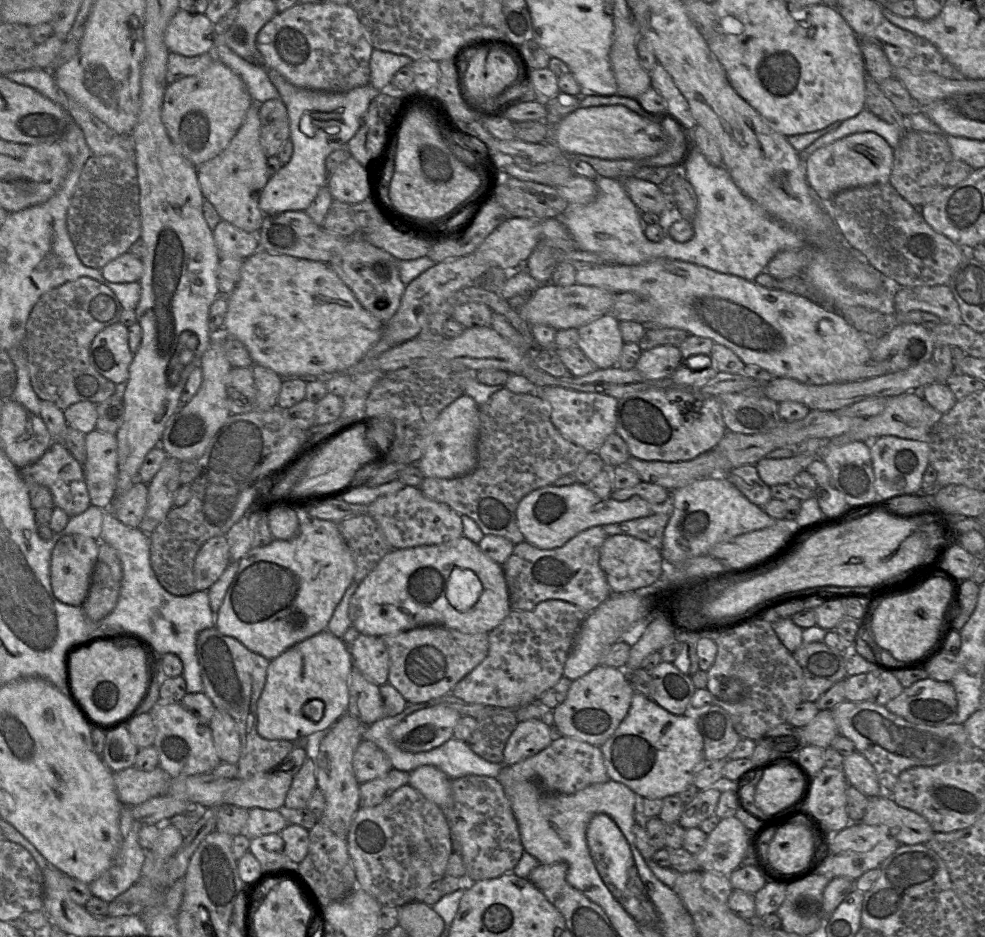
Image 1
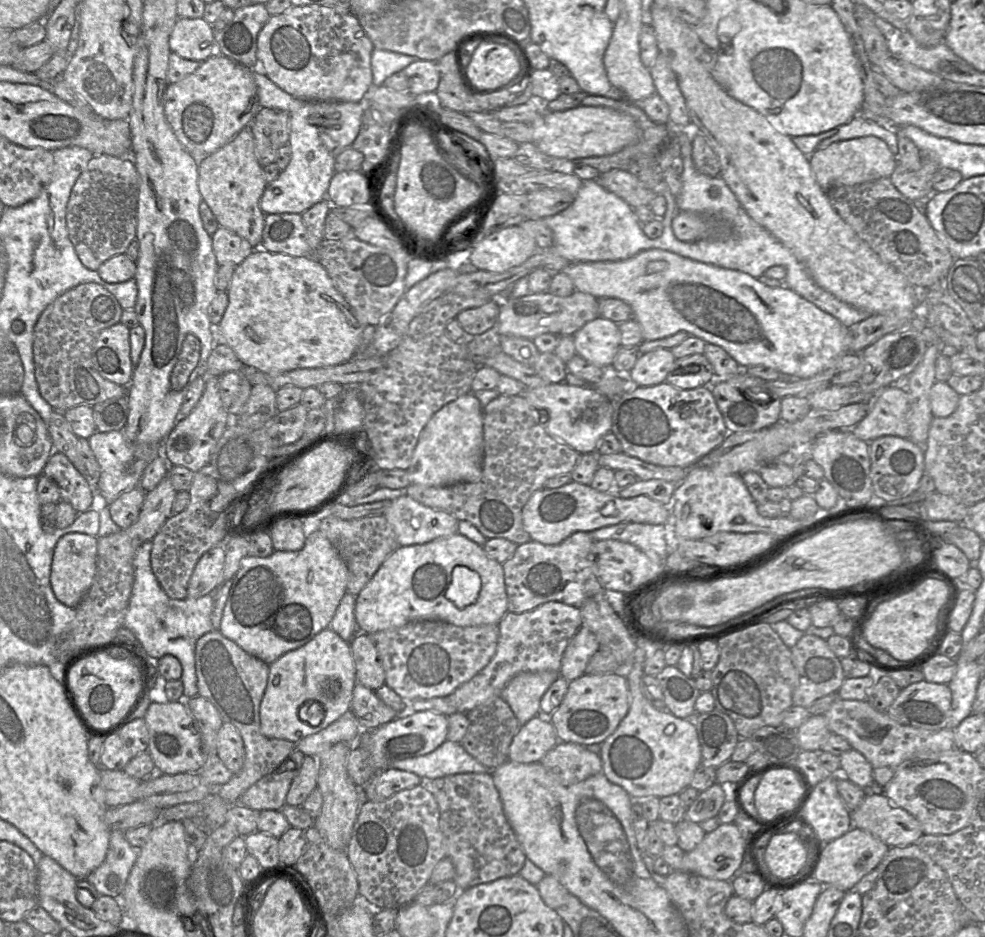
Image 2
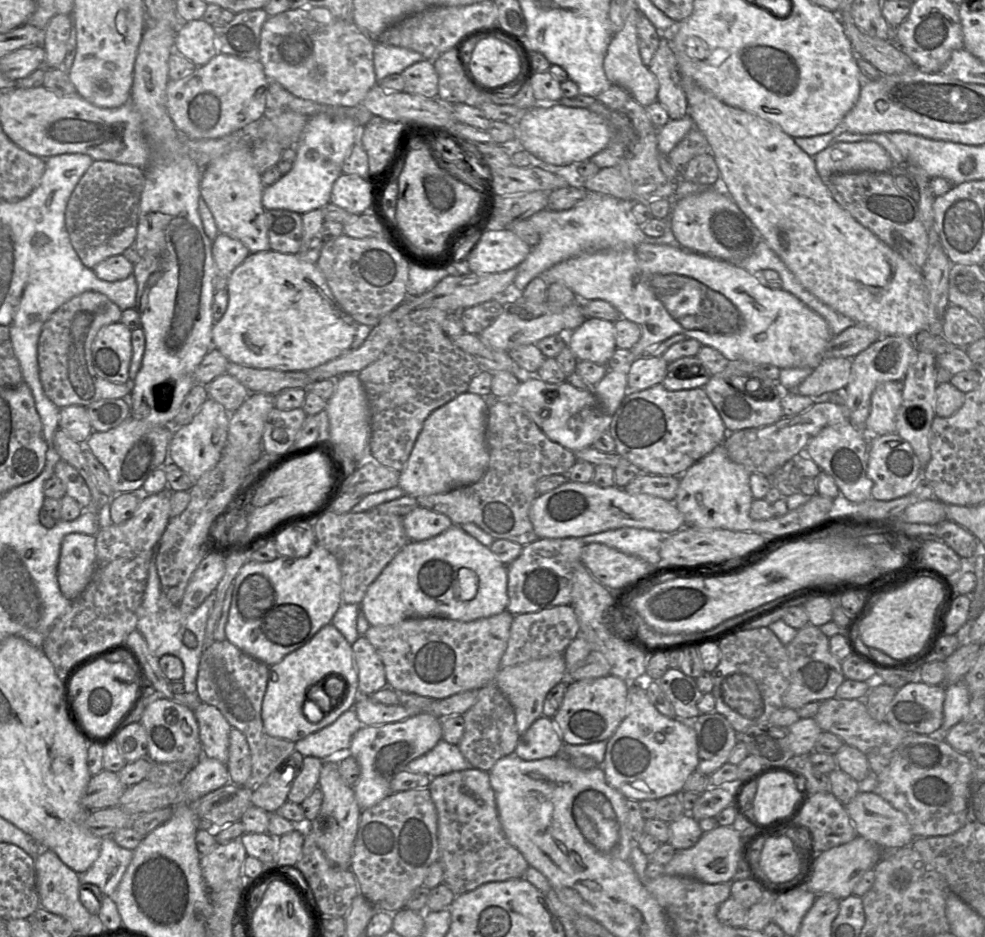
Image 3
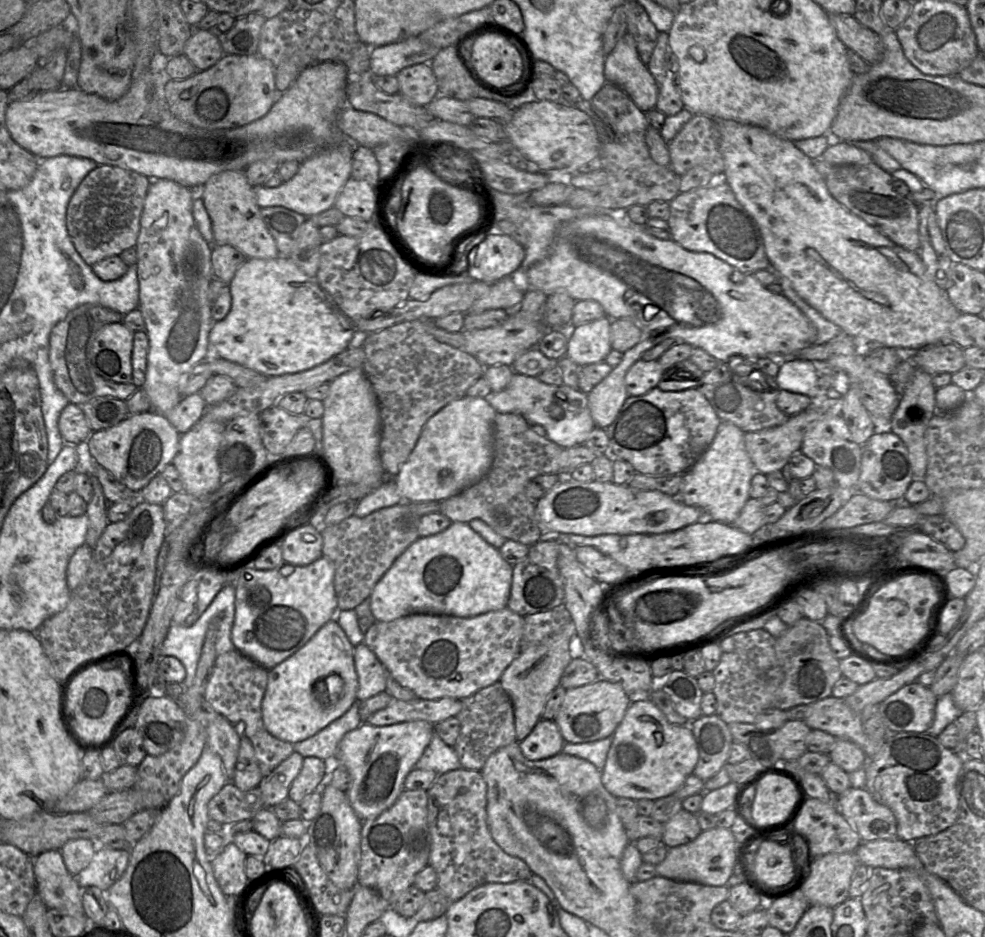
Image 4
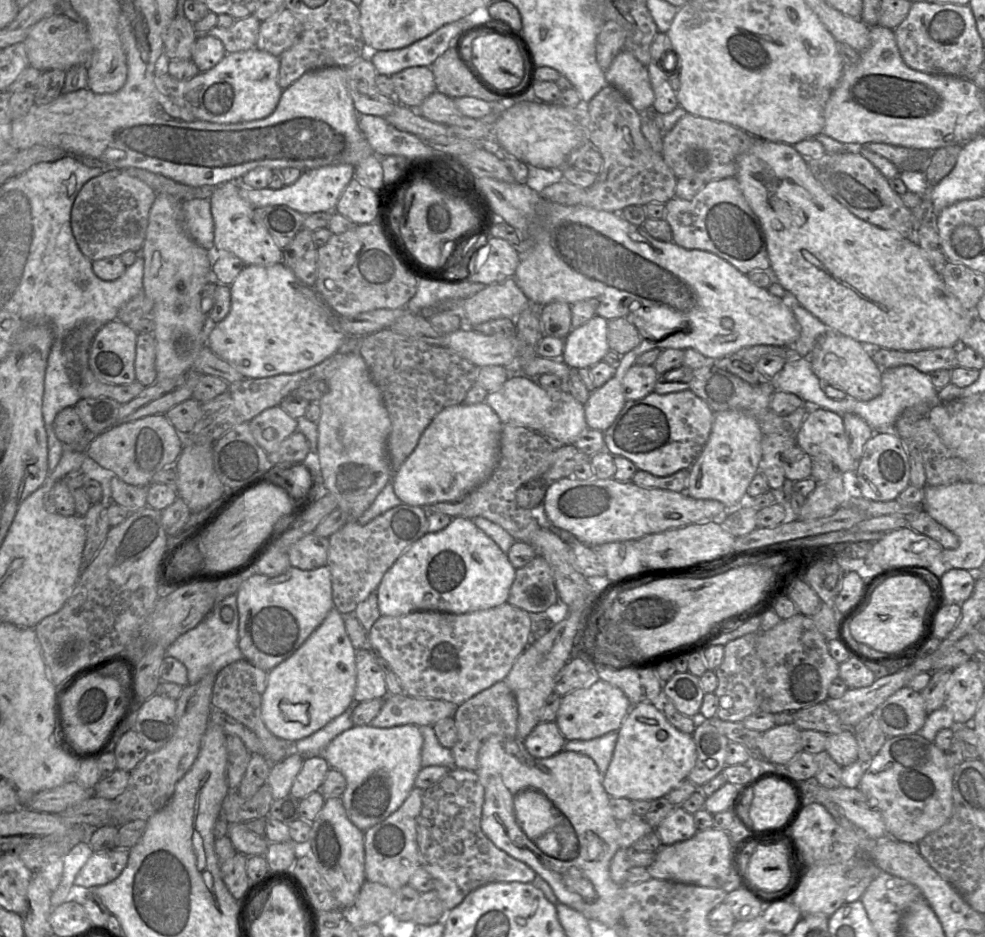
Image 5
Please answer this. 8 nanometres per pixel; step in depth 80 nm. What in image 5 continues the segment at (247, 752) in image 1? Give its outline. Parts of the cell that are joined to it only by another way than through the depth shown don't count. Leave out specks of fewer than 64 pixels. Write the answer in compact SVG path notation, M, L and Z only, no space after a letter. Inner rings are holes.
M245 658L225 666L215 676L211 694L211 707L218 708L253 731L261 741L262 756L273 765L293 751L293 744L276 737L263 722L261 698L267 685L267 673Z

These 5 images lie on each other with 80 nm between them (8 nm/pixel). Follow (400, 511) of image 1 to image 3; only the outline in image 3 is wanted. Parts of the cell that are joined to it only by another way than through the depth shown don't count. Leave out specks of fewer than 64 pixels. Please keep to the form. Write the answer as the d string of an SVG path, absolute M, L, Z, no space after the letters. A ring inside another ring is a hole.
M420 506L403 516L402 522L409 541L435 537L454 525L449 517Z

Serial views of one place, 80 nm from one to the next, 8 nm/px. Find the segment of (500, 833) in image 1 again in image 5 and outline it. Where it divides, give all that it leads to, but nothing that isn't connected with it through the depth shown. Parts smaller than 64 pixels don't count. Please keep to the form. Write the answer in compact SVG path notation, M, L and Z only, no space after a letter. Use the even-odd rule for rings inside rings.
M452 768L435 785L425 790L423 806L417 818L417 842L421 855L421 866L431 875L434 889L438 893L446 913L458 906L474 890L492 883L533 883L538 876L525 863L497 848L483 833L481 827L485 791L477 772Z

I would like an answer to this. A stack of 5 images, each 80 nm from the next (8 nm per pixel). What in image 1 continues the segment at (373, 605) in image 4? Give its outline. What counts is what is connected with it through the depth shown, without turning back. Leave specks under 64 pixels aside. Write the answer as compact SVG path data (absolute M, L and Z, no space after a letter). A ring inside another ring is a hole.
M465 536L438 545L422 545L403 549L392 549L376 564L373 570L358 584L349 603L349 618L351 626L356 628L360 634L384 637L399 632L411 630L424 625L440 625L458 630L462 633L488 633L494 629L511 611L509 592L504 576L502 565L485 555L474 543Z

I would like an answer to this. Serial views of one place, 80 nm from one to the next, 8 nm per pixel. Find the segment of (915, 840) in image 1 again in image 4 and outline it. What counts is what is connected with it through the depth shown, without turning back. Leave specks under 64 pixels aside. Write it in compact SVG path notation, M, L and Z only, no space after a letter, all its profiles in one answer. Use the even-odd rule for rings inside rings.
M849 788L839 794L839 812L853 825L863 842L897 838L897 821L887 806L877 802L865 789Z

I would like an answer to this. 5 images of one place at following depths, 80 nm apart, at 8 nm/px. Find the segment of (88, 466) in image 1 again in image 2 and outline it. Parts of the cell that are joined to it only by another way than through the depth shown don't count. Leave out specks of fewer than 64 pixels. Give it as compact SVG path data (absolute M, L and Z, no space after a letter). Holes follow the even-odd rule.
M96 431L88 438L88 443L100 467L100 477L96 491L111 504L120 494L139 486L147 465L161 454L161 445L135 445L125 436L123 431L107 433Z

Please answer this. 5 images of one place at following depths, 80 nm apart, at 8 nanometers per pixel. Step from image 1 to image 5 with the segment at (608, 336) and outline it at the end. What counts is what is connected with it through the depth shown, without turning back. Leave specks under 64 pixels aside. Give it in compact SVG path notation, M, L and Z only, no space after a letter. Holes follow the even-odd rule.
M595 315L585 324L571 329L564 338L561 360L570 369L590 369L610 350L607 340L608 320Z

